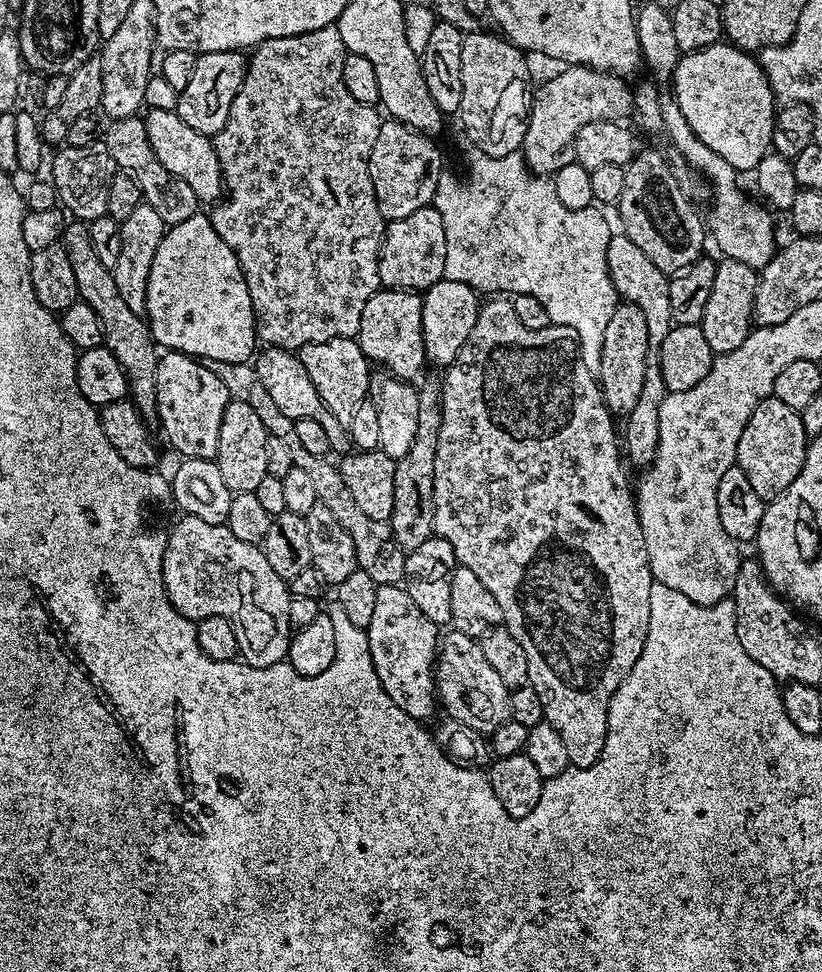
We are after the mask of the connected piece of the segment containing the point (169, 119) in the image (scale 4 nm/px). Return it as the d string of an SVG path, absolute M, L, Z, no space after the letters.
M148 108L146 114L148 116L143 117L144 130L154 154L158 156L158 162L162 162L162 166L166 166L170 174L186 182L186 186L194 190L197 201L219 201L224 192L224 179L220 175L215 143L209 137L198 134L198 130L190 130L190 126L186 126L186 122L178 118L175 110Z

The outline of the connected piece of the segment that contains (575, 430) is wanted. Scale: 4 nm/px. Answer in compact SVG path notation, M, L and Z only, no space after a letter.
M488 298L481 303L478 320L474 322L474 328L470 330L470 338L466 338L466 342L462 346L462 350L456 355L456 361L449 364L442 376L442 387L440 390L440 413L442 420L440 429L438 430L438 450L434 454L434 486L432 487L432 531L435 535L440 536L446 542L450 542L450 546L456 555L456 563L466 570L474 570L474 574L478 578L478 582L482 582L482 586L486 586L486 590L490 590L490 594L494 594L494 602L498 602L498 610L502 610L502 624L510 630L510 634L514 634L514 638L518 638L518 643L522 645L522 651L526 653L526 662L528 663L528 683L532 685L533 690L538 694L538 702L542 702L542 710L544 711L544 720L554 726L554 730L558 730L558 738L562 738L562 743L566 746L566 754L573 768L590 768L595 765L600 751L604 745L604 739L608 733L608 707L610 706L610 698L618 690L628 672L634 666L634 662L638 662L638 658L642 654L642 646L646 642L646 634L648 633L648 623L650 622L650 590L653 586L652 567L648 565L648 551L646 550L646 538L642 538L642 526L640 519L636 513L636 502L634 499L633 487L629 484L628 476L620 469L620 456L622 460L622 448L616 445L616 428L614 417L609 412L607 406L604 405L604 395L600 392L600 385L597 377L586 370L586 366L580 357L580 346L576 342L574 330L570 330L564 324L551 323L542 330L530 330L530 326L522 326L522 322L518 322L518 314L514 314L514 306L511 299L508 298Z

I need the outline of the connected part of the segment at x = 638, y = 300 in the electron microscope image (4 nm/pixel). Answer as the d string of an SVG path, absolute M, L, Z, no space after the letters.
M623 234L609 235L606 266L617 297L638 306L638 310L642 310L646 317L649 349L659 349L662 338L666 338L666 334L674 326L670 314L669 277L658 270L658 266L654 266L654 262L650 262L650 258L646 258L646 254L642 254L642 250L638 250L638 246L634 246L634 242L630 242L630 238Z

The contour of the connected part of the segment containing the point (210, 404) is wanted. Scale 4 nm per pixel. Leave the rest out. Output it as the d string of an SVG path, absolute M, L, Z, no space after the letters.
M165 351L156 361L156 414L168 440L184 458L215 460L222 414L230 397L222 378L208 368L207 363L184 355Z

